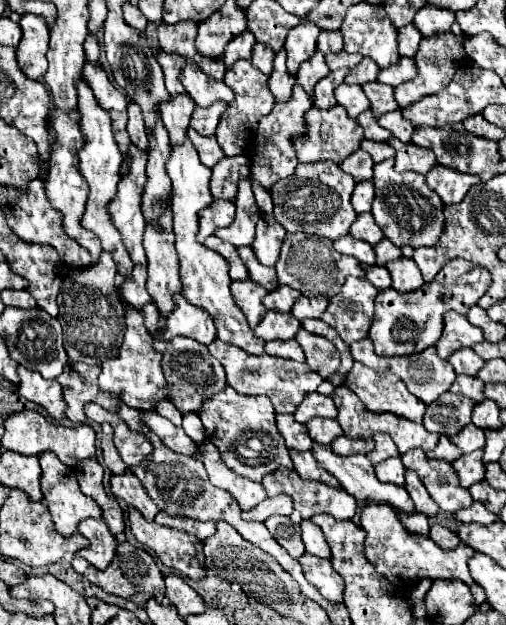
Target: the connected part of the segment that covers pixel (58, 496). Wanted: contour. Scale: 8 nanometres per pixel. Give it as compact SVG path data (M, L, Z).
M41 453L39 457L39 463L41 463L41 469L43 469L43 475L41 475L41 489L43 489L43 503L47 505L51 517L53 517L53 523L55 523L55 529L57 533L61 533L63 537L71 537L77 533L77 525L83 521L83 519L101 519L101 509L99 505L91 499L91 497L85 497L77 485L77 479L73 477L73 469L65 469L65 465L61 465L61 461L57 461L57 457L53 457L53 453Z

